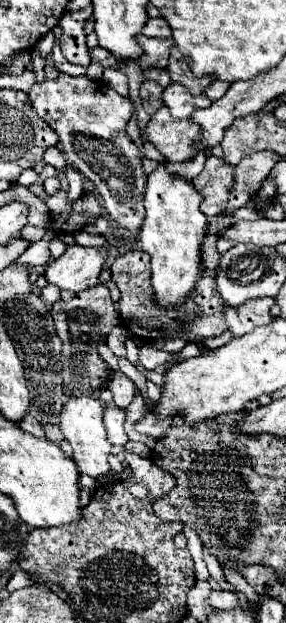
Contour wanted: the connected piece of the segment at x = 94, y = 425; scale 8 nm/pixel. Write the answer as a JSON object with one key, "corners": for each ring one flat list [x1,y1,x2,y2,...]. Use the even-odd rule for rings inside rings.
{"corners":[[81,396,81,398,69,398,61,410,59,416,59,428,63,436,69,440,73,448,73,460,77,462,78,469,91,476,101,478,110,471,107,456,111,454,111,442,107,440,105,426,103,426,103,406,93,396]]}

